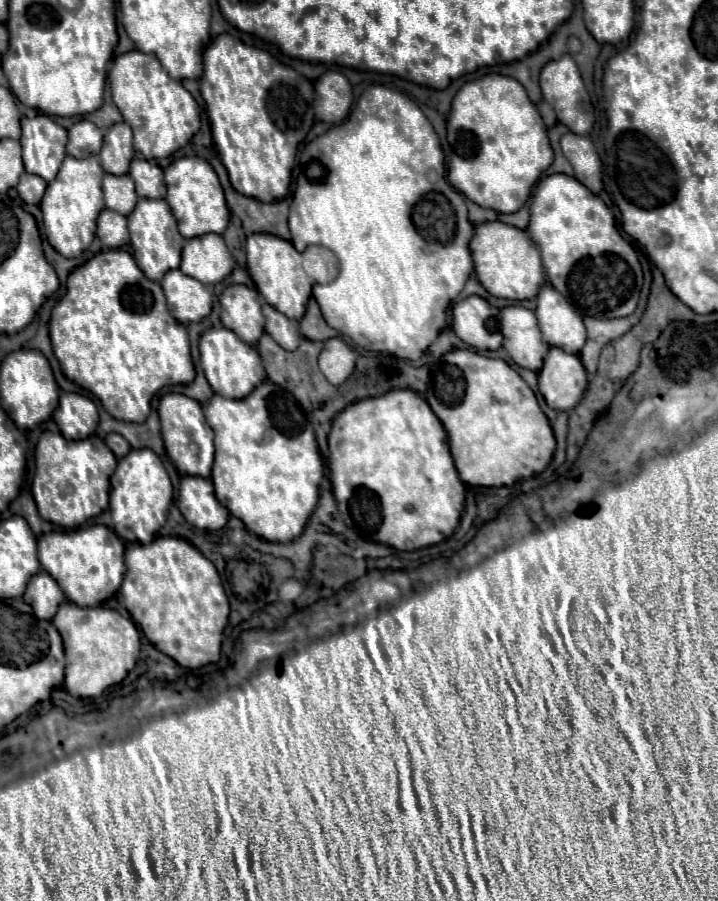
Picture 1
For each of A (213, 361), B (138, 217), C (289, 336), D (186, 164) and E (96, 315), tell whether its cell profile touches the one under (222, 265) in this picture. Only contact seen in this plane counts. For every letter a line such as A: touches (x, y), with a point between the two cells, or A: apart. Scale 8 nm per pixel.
A: apart
B: touches (181, 253)
C: apart
D: touches (203, 234)
E: apart

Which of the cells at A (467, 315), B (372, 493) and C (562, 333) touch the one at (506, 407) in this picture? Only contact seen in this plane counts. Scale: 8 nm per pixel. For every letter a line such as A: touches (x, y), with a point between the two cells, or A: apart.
A: touches (476, 350)
B: touches (446, 440)
C: apart

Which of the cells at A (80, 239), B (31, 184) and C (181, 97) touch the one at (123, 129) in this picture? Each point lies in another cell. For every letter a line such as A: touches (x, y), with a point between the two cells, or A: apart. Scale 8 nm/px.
A: touches (100, 164)
B: apart
C: touches (132, 134)

